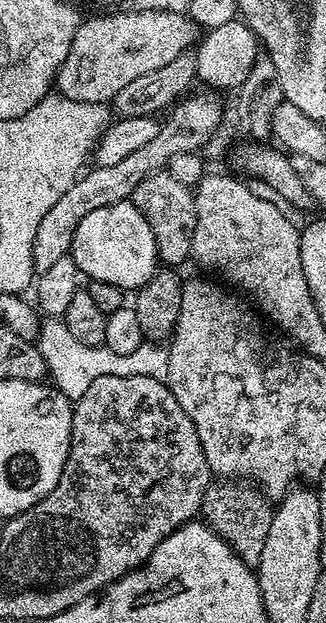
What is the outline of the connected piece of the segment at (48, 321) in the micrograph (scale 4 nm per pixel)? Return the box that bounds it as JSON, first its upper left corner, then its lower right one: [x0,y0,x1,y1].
[38,318,168,402]

